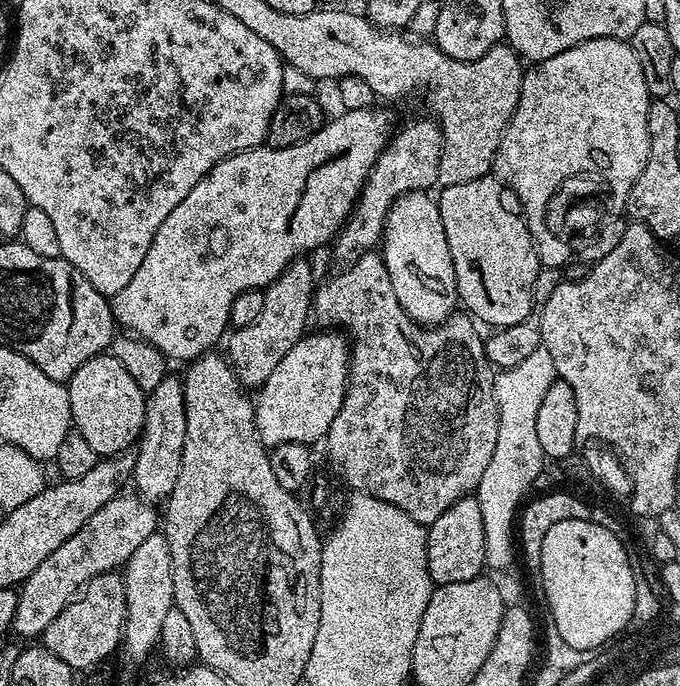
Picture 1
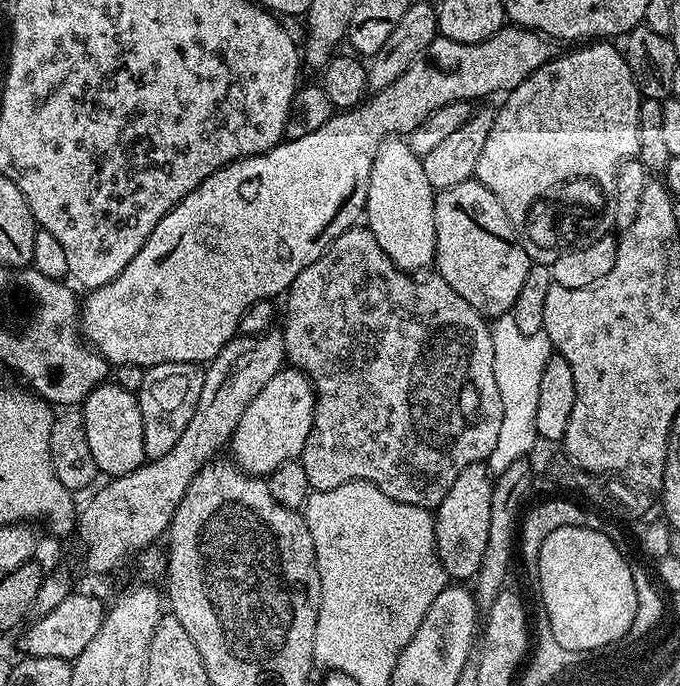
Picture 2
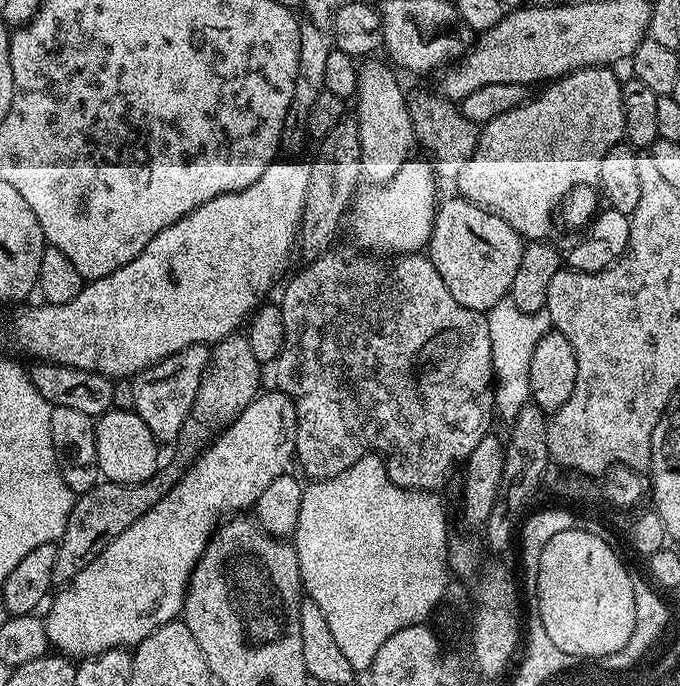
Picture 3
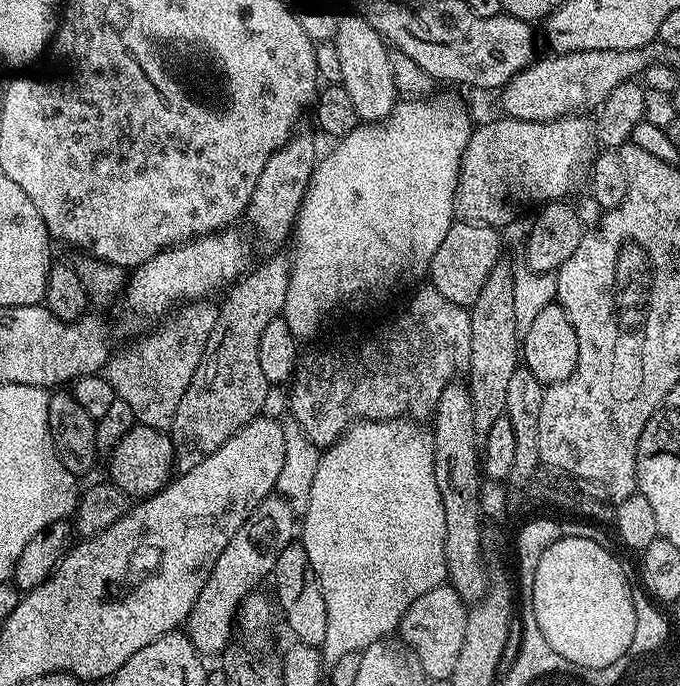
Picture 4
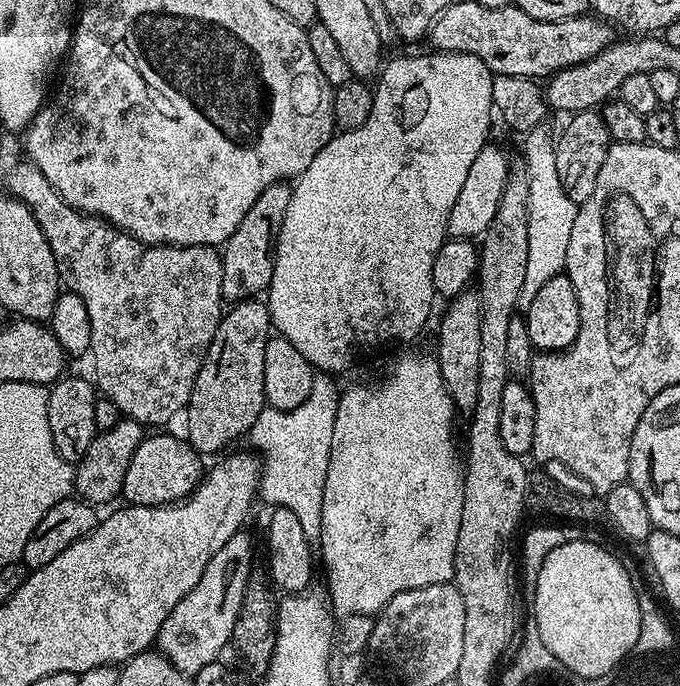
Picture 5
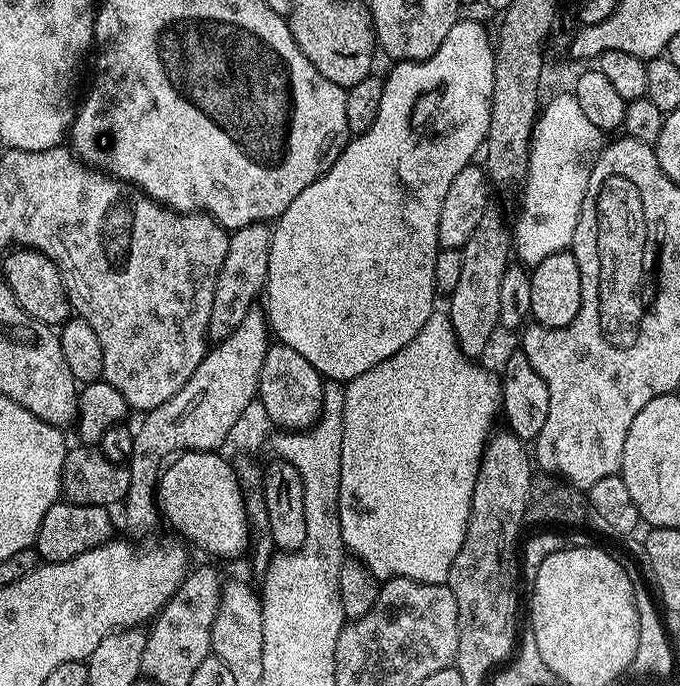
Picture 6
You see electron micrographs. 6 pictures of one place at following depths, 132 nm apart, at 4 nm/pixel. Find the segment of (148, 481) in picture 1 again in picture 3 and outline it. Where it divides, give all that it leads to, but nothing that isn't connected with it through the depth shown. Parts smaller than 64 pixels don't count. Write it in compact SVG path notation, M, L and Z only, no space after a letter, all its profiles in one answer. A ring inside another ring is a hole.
M192 344L186 350L150 366L145 372L137 372L134 386L134 410L150 426L150 434L154 434L157 442L164 440L179 441L180 431L194 406L194 398L198 394L198 386L202 382L202 374L208 369L210 348L207 344Z

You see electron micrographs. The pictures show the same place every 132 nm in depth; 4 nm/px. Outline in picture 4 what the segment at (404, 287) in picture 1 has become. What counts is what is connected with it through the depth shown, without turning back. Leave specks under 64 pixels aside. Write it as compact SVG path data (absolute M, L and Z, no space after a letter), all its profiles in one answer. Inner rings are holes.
M358 14L341 15L336 22L335 46L342 65L342 78L346 94L354 101L361 121L375 122L384 120L396 109L398 93L394 82L394 70L390 70L390 48L380 37L378 30L370 26Z

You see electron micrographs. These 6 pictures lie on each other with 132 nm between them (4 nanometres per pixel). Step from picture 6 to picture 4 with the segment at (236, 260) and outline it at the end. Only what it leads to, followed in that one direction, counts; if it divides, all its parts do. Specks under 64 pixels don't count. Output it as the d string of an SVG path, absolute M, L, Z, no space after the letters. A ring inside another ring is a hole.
M297 131L270 158L270 162L262 166L262 174L258 174L258 186L254 186L254 194L248 203L246 220L252 223L251 235L254 237L255 247L257 244L264 254L279 253L283 249L280 247L289 243L300 203L304 201L304 192L308 189L317 163L315 138L308 132Z

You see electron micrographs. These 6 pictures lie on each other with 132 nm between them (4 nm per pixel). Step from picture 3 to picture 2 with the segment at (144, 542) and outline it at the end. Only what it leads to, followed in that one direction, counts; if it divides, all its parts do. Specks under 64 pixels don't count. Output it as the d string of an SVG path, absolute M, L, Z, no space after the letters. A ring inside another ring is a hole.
M281 368L262 390L258 390L258 398L246 406L246 414L242 414L234 430L230 452L232 448L235 467L247 475L267 478L282 462L299 460L306 438L310 438L315 409L316 389L311 380L296 368Z

